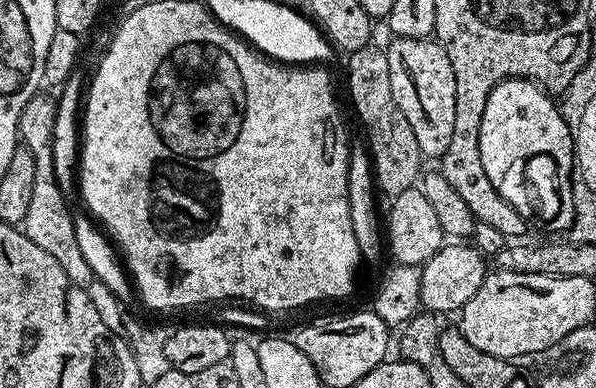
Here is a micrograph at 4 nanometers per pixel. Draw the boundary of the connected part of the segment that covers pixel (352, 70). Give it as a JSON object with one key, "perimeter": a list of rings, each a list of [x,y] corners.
{"perimeter":[[[370,43],[358,51],[347,54],[348,60],[348,97],[368,132],[367,148],[370,150],[371,170],[374,185],[385,193],[388,199],[402,195],[402,191],[413,188],[421,176],[420,161],[422,154],[414,130],[406,123],[406,115],[398,111],[394,103],[394,91],[390,91],[390,63],[388,54],[376,43]]]}

